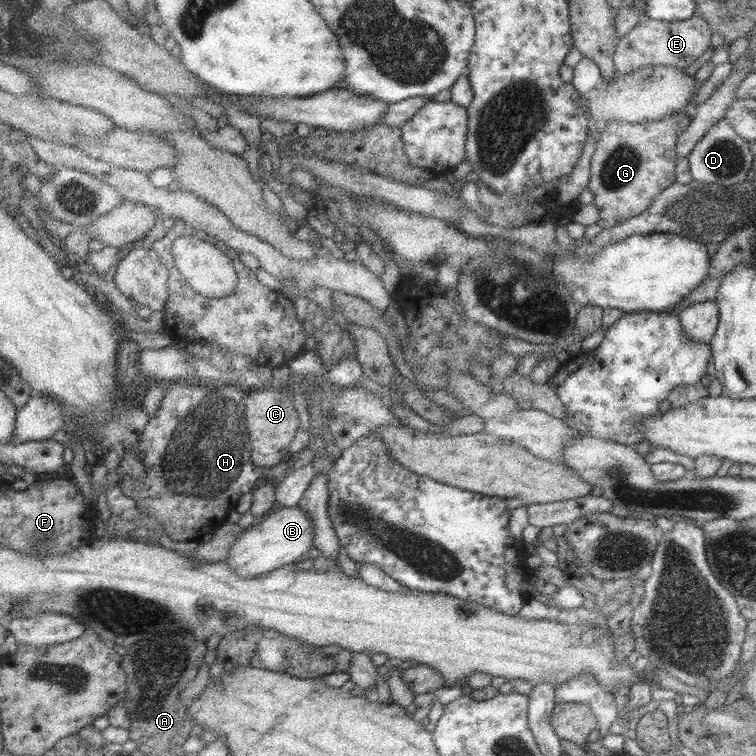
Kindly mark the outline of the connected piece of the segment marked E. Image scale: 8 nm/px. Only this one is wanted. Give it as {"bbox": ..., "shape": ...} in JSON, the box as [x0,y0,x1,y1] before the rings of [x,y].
{"bbox":[613,16,712,75],"shape":[[[692,16],[692,18],[674,22],[646,17],[620,38],[613,55],[616,74],[630,75],[633,71],[649,65],[686,69],[712,46],[712,34],[710,25],[700,17]]]}

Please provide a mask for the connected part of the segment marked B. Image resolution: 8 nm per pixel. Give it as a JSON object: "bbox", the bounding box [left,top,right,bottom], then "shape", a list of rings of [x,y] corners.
{"bbox":[227,506,316,579],"shape":[[[302,506],[279,507],[260,524],[244,531],[240,539],[231,547],[227,564],[243,578],[252,579],[268,575],[280,568],[295,566],[303,561],[304,554],[309,554],[315,547],[316,522]]]}

